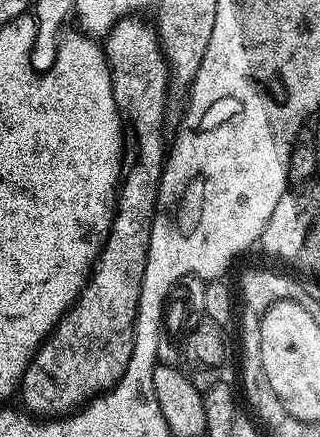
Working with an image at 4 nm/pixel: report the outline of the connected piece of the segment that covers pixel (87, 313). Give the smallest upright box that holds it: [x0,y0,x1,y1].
[19,17,169,417]

